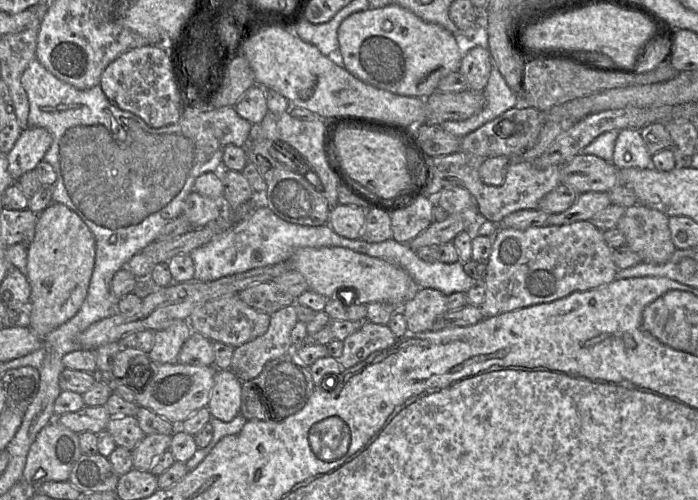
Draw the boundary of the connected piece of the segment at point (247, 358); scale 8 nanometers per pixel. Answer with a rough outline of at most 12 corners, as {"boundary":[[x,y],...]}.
{"boundary":[[295,304],[272,313],[263,335],[234,349],[230,370],[241,382],[293,350]]}

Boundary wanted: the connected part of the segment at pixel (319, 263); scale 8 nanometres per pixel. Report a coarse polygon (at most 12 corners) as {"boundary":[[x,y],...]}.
{"boundary":[[343,247],[286,261],[308,290],[400,309],[420,287],[401,267]]}

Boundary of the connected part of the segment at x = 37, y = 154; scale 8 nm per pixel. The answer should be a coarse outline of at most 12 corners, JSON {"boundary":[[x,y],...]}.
{"boundary":[[27,127],[6,155],[14,181],[43,161],[52,143]]}

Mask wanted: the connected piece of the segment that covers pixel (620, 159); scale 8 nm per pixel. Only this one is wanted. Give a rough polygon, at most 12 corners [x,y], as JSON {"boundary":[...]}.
{"boundary":[[639,129],[619,131],[611,164],[652,167]]}

